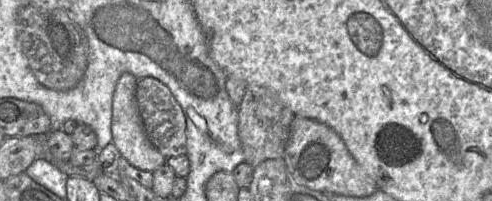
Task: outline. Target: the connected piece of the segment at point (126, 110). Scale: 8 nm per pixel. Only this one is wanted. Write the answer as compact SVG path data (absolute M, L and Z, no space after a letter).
M128 72L123 73L117 82L112 104L112 143L131 165L144 171L154 172L166 163L167 158L153 146L146 135L136 101L137 82L138 79Z

